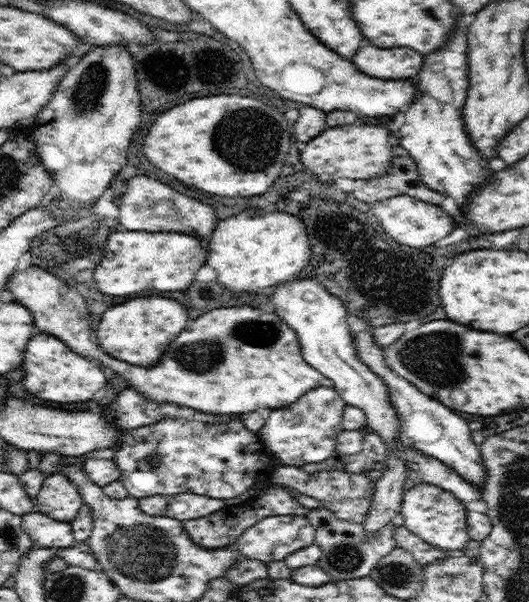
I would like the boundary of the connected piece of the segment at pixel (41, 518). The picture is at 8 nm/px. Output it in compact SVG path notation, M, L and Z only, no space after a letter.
M37 510L21 518L22 528L30 535L34 546L62 549L76 543L69 523L54 520Z

